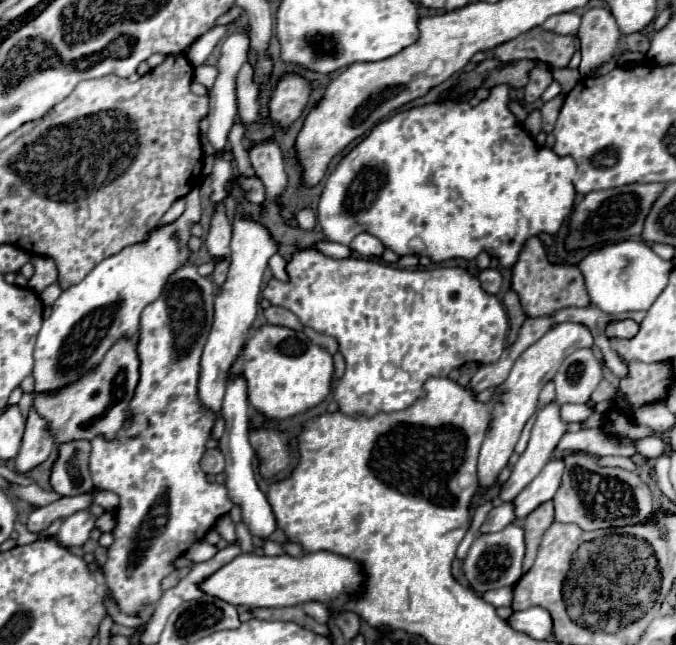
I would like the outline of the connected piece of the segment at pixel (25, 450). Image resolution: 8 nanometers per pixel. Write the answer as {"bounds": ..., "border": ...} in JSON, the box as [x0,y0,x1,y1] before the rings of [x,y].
{"bounds":[16,407,54,473],"border":[[[30,407],[22,447],[16,457],[16,471],[26,473],[32,467],[40,465],[42,461],[46,461],[52,449],[54,449],[52,435],[48,435],[48,427],[44,427],[44,419],[40,419],[40,415],[36,415],[36,409]]]}

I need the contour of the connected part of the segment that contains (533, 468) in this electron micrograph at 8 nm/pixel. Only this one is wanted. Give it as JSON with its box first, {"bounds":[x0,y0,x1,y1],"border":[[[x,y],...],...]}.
{"bounds":[500,401,582,501],"border":[[[556,401],[544,405],[544,407],[536,413],[536,421],[534,421],[534,427],[532,427],[532,433],[530,433],[530,441],[528,441],[526,451],[520,455],[518,463],[512,467],[510,479],[508,479],[508,481],[502,485],[502,489],[500,489],[500,499],[502,499],[502,501],[512,501],[512,499],[542,471],[542,467],[554,457],[554,451],[556,451],[560,439],[562,439],[566,433],[578,431],[580,427],[582,427],[580,423],[566,423],[566,421],[562,421],[562,417],[560,417],[560,405],[558,405]]]}

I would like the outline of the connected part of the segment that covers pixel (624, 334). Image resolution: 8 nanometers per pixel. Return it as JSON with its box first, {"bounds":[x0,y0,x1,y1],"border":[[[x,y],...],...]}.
{"bounds":[606,319,640,339],"border":[[[618,319],[618,321],[610,321],[606,325],[608,339],[632,339],[632,335],[636,335],[636,331],[640,331],[640,325],[634,319]]]}

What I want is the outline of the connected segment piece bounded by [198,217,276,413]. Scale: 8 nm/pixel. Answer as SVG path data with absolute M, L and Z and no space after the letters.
M238 217L232 227L230 247L232 247L230 269L228 269L228 277L224 285L220 285L218 295L216 295L214 325L212 325L212 331L208 335L208 341L202 353L202 363L200 363L202 369L200 369L200 383L198 383L198 393L200 393L202 403L214 413L220 413L220 405L222 405L224 391L226 391L226 373L252 331L262 275L268 265L268 259L276 253L276 241L270 237L270 233L260 223Z

